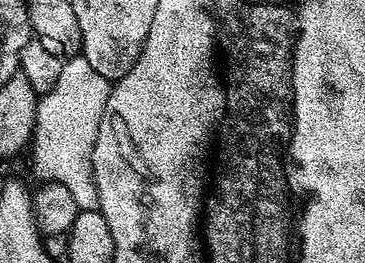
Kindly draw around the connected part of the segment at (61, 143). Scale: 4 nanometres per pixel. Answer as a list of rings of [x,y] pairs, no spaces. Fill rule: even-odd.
[[[72,56],[63,63],[60,78],[56,78],[56,86],[41,93],[35,110],[34,133],[29,152],[31,151],[30,164],[39,176],[37,179],[51,184],[63,184],[84,212],[95,211],[98,206],[98,191],[94,185],[90,159],[111,87],[111,81],[96,74],[96,70],[88,66],[83,56]]]

